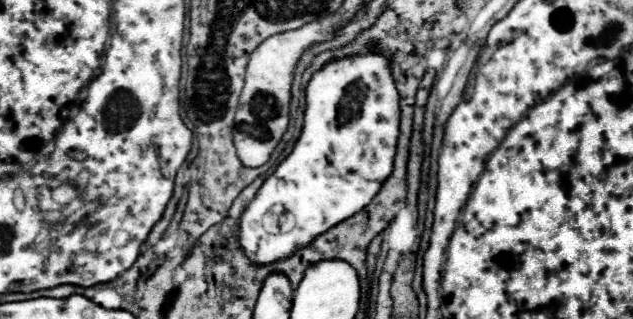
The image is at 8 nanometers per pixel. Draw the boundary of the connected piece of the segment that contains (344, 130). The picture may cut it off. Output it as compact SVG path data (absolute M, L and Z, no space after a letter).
M375 51L327 63L307 85L307 109L301 137L293 153L259 187L239 217L239 245L255 265L269 265L289 259L295 251L361 211L377 195L393 169L399 137L399 93L389 71L389 59Z

